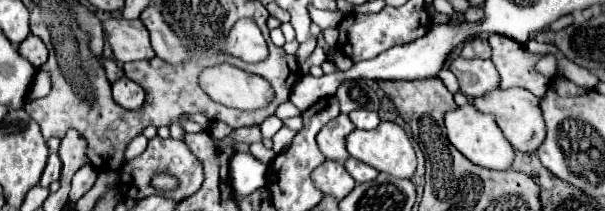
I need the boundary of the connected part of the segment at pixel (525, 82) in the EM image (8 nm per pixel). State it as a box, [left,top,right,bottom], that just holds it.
[488,34,550,98]

